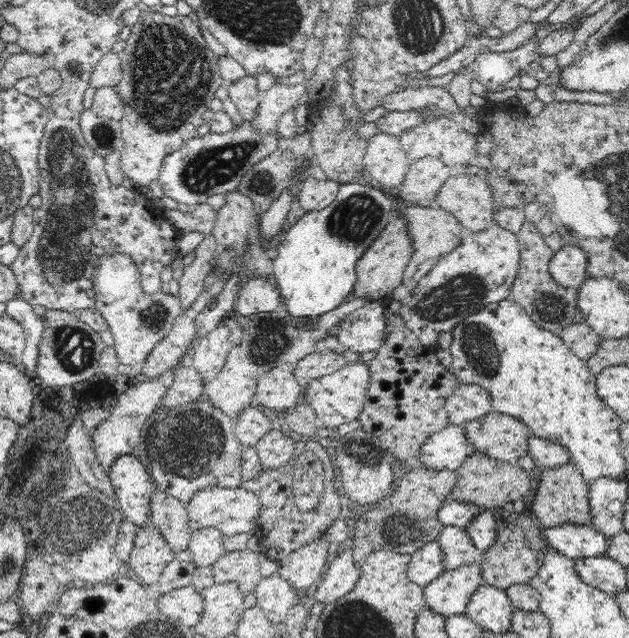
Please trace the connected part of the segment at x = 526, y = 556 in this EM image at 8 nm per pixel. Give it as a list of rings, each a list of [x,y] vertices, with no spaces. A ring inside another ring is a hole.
[[[502,507],[494,508],[492,514],[498,524],[498,539],[490,549],[481,552],[481,558],[478,560],[484,583],[501,590],[506,590],[512,585],[530,583],[536,577],[541,562],[541,556],[535,555],[534,551],[540,551],[540,547],[544,545],[538,523],[532,521],[532,518],[524,518],[519,509],[511,513]]]

